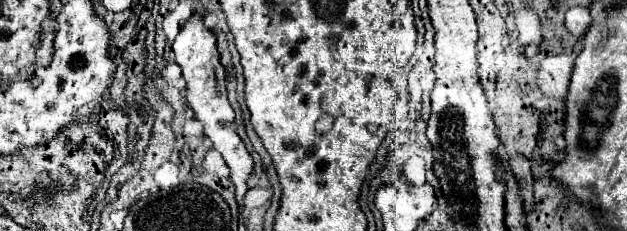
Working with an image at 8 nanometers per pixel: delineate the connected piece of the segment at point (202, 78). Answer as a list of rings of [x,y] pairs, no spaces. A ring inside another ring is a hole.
[[[190,16],[188,22],[180,28],[180,34],[176,36],[174,44],[174,60],[182,68],[182,76],[186,80],[186,104],[194,112],[194,118],[204,124],[204,136],[212,140],[212,148],[216,148],[224,162],[230,168],[230,180],[236,188],[236,202],[242,206],[242,198],[246,194],[246,180],[252,172],[252,156],[244,148],[240,136],[234,132],[234,110],[226,96],[226,80],[224,80],[224,68],[220,64],[220,56],[216,50],[216,36],[202,24],[202,16]]]

